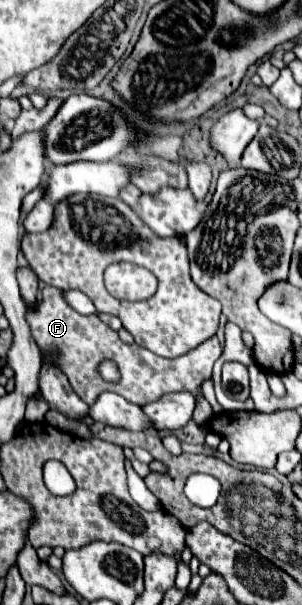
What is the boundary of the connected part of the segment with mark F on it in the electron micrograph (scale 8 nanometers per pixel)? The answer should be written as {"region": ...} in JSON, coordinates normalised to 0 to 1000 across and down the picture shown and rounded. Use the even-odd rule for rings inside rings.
{"region":[[[152,473],[132,486],[139,493],[119,502],[119,509],[99,509],[86,519],[86,529],[106,542],[106,555],[139,582],[192,579],[192,602],[225,621],[245,648],[285,668],[311,668],[325,651],[351,645],[384,648],[457,671],[517,664],[530,655],[556,648],[629,648],[636,655],[649,655],[669,641],[669,631],[702,621],[702,605],[735,585],[728,565],[709,555],[669,565],[656,575],[642,575],[642,582],[629,579],[623,585],[583,595],[556,595],[556,592],[517,588],[510,582],[490,582],[457,569],[411,569],[391,559],[384,545],[358,542],[318,519],[272,522],[245,516],[245,509],[192,486],[192,476]],[[344,595],[371,595],[391,605],[397,612],[391,631],[351,631],[331,621],[325,605]]]}

